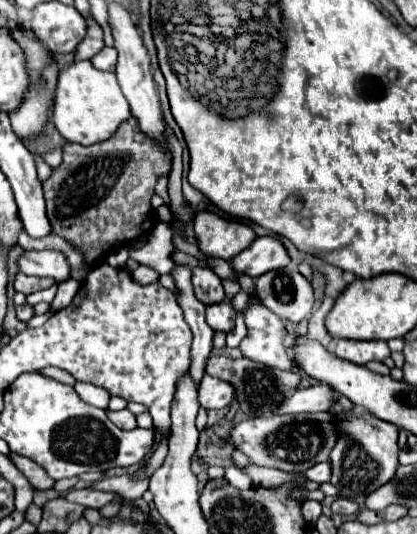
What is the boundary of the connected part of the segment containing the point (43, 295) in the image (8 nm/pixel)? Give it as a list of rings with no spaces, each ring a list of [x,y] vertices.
[[[57,284],[53,285],[48,289],[40,290],[28,295],[26,297],[26,303],[32,306],[35,306],[40,302],[46,302],[50,304],[53,301],[56,293],[57,293]]]

